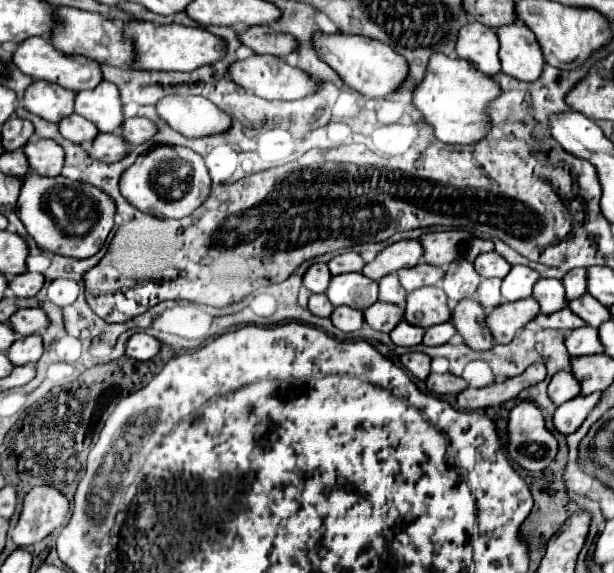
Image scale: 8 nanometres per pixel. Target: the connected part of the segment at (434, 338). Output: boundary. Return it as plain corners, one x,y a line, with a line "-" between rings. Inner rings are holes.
446,321
446,323
440,323
440,325
436,325
436,327
426,329
422,343
424,343
424,345
444,345
444,343
450,341
450,337
452,337
454,333
456,333
454,325
452,325
450,321

